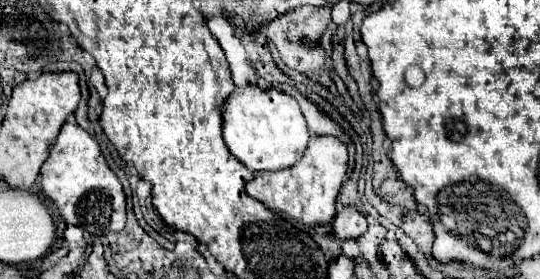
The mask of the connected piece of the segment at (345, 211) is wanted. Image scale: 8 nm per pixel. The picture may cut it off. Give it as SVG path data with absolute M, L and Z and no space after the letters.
M342 206L336 214L336 220L334 220L334 234L340 240L360 238L364 234L366 226L368 226L366 216L358 208Z

